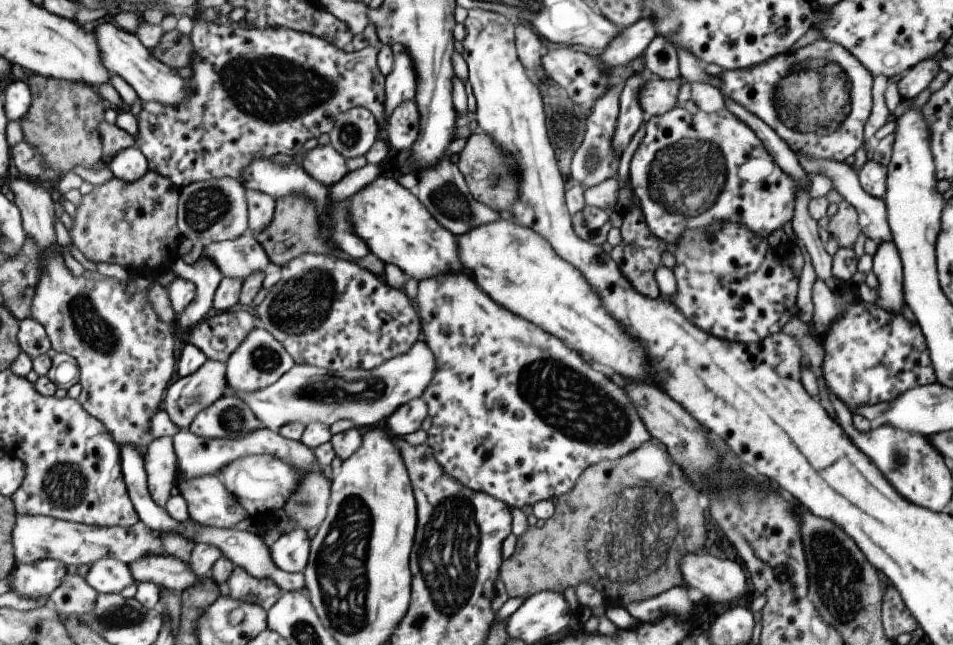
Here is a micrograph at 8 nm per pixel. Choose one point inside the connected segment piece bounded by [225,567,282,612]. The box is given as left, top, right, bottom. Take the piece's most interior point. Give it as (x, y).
(262, 592)

